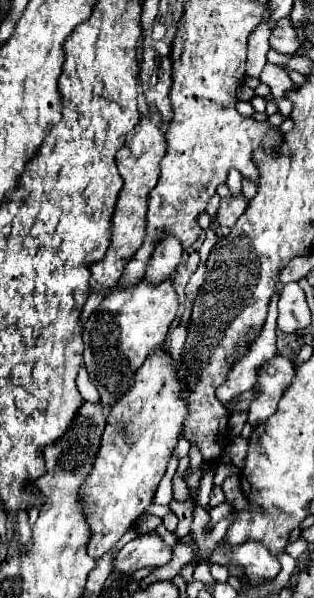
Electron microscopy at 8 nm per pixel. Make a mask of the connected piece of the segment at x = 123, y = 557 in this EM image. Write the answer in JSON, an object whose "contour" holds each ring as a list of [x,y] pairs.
{"contour":[[[144,534],[138,540],[128,542],[114,560],[114,574],[128,576],[132,570],[140,570],[144,566],[164,566],[172,560],[172,546],[164,544],[156,534]]]}

